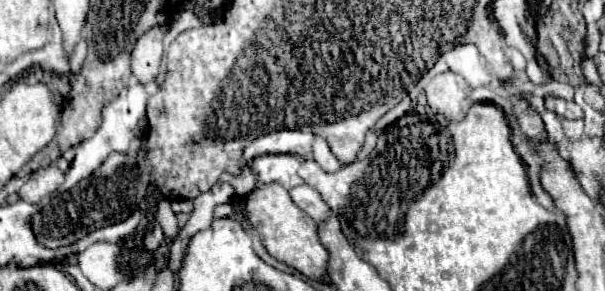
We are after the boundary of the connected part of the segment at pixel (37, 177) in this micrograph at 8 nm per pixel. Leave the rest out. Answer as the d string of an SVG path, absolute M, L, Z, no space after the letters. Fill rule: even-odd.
M54 165L34 173L18 191L20 199L24 199L26 203L40 203L44 197L52 195L60 185L64 183L64 173L60 169L56 169Z

